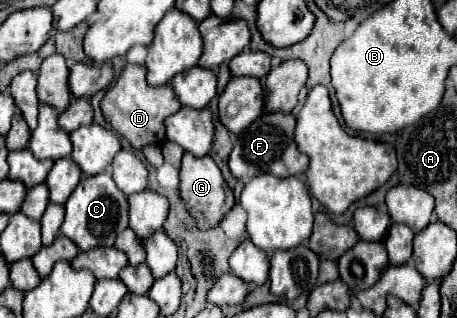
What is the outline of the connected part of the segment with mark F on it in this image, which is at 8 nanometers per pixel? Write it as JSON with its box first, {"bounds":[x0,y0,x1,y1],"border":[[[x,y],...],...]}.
{"bounds":[229,113,309,181],"border":[[[267,113],[257,117],[247,129],[243,129],[233,145],[229,155],[229,169],[233,177],[241,181],[249,181],[261,173],[271,173],[275,177],[301,177],[309,165],[309,157],[305,157],[297,145],[293,145],[293,129],[297,119],[291,113]]]}

